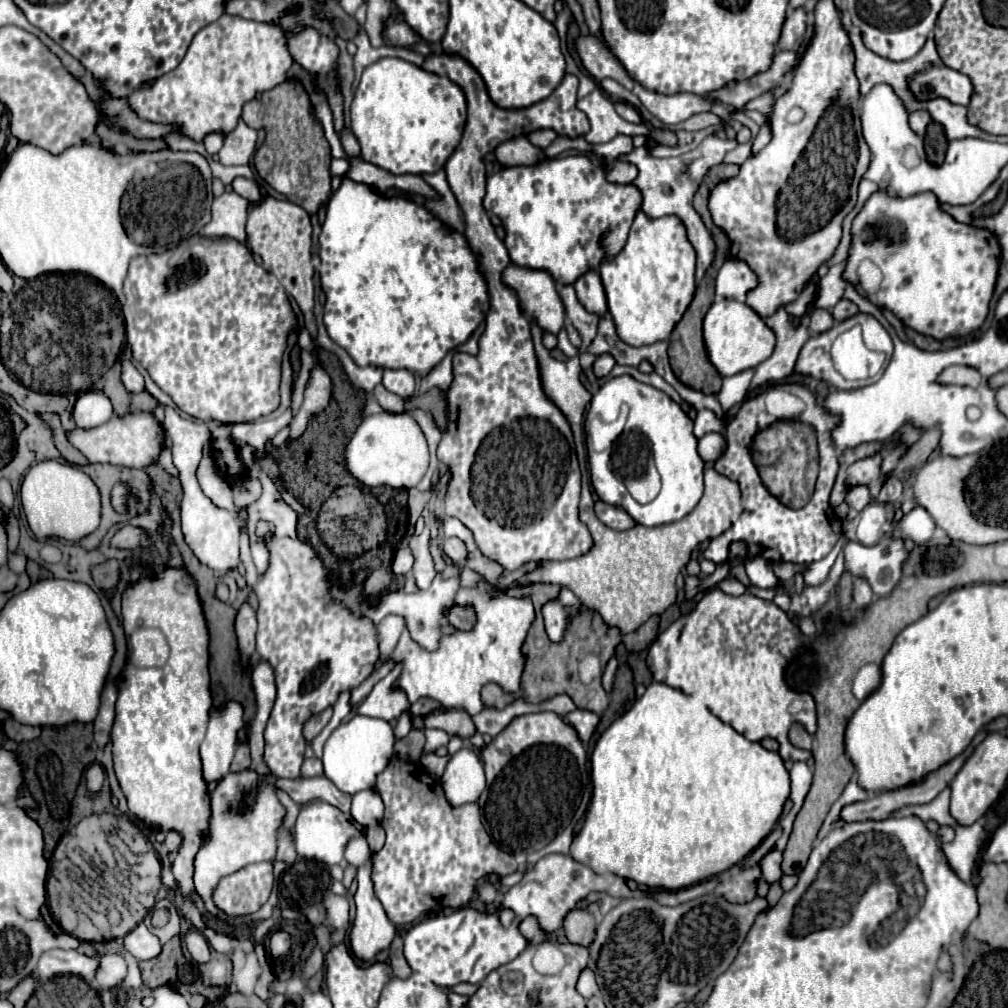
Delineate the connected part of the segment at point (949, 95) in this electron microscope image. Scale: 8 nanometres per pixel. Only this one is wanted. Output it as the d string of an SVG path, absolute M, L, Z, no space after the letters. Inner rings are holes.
M931 66L925 72L915 74L909 80L909 86L919 100L931 100L943 96L953 104L963 106L969 104L973 94L973 84L969 82L969 76L951 70L947 66Z

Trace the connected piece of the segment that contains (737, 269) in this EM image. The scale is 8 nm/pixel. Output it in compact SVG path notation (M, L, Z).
M729 258L717 274L715 294L717 298L733 298L745 302L747 292L753 290L755 286L757 286L757 276L753 274L753 270L745 262Z

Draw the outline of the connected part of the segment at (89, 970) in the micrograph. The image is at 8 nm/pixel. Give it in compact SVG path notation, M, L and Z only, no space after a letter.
M53 948L53 950L43 952L43 956L39 958L39 976L41 978L51 978L57 974L77 974L93 988L99 988L97 980L95 980L97 968L99 968L99 958L85 956L77 950Z

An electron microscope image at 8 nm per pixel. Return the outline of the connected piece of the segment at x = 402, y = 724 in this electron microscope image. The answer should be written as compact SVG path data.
M405 714L405 716L401 716L401 720L399 720L397 726L395 726L395 738L397 738L397 740L405 738L405 736L409 734L409 730L411 730L411 716Z

